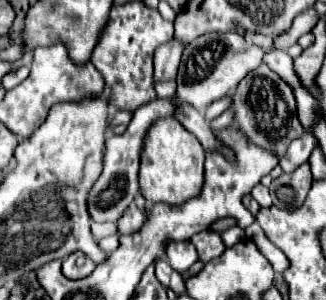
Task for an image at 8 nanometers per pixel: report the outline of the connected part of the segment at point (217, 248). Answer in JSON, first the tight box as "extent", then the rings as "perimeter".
{"extent":[190,232,226,262],"perimeter":[[[212,232],[194,234],[194,236],[190,238],[190,242],[196,246],[202,262],[208,262],[208,260],[212,260],[212,258],[218,258],[218,256],[226,250],[224,244],[222,244],[220,234],[212,234]]]}

